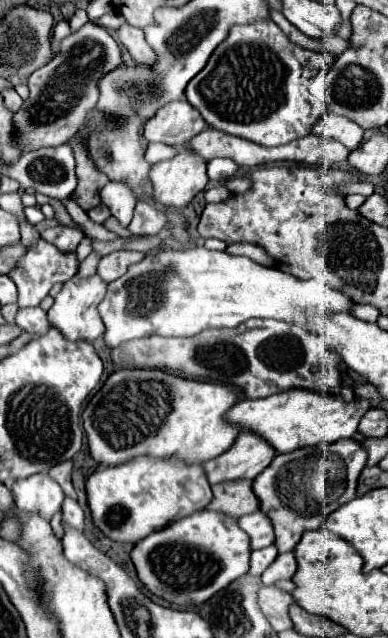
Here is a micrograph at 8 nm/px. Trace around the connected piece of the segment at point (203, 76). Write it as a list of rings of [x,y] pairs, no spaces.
[[[260,19],[248,25],[232,25],[228,37],[214,49],[206,67],[188,83],[186,99],[200,111],[204,121],[224,133],[254,141],[266,147],[286,145],[312,133],[314,125],[322,119],[326,109],[314,109],[308,93],[308,81],[318,71],[328,69],[334,61],[332,53],[312,51],[292,43],[272,19]]]

